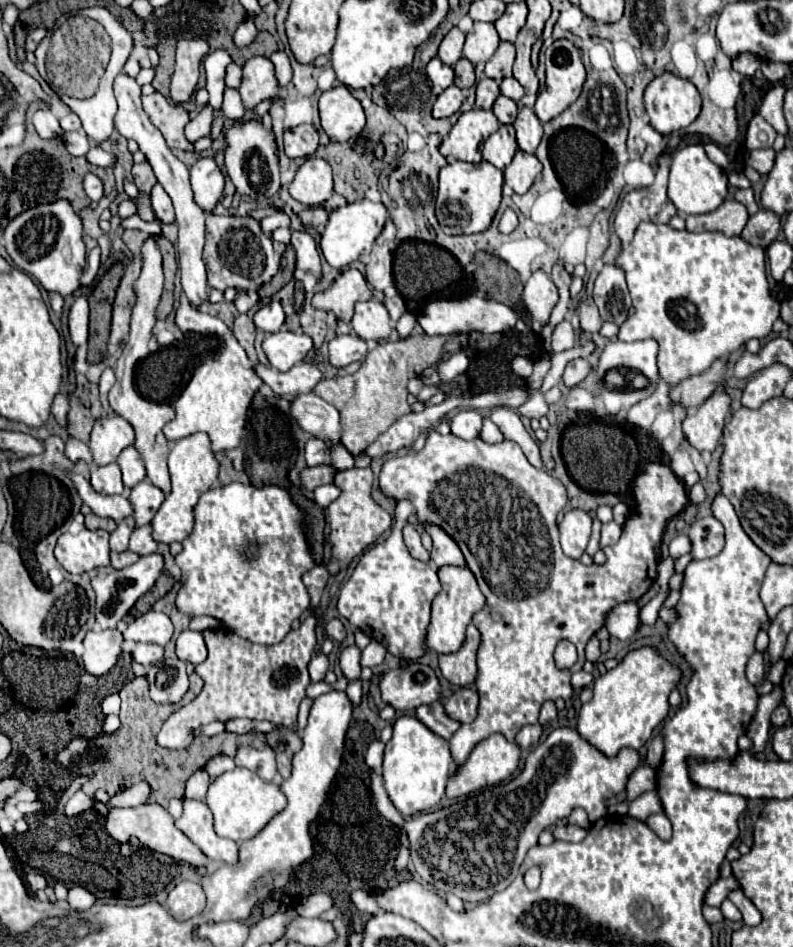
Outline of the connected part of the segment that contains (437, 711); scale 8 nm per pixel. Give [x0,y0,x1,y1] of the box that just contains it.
[414,701,460,739]

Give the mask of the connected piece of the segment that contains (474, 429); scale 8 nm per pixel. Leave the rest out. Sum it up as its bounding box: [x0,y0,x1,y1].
[450,409,482,439]

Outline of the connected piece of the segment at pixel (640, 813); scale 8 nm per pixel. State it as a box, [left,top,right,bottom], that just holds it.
[628,791,662,821]

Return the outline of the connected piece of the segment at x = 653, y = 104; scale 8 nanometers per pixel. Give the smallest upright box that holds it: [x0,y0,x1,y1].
[644,71,700,135]

